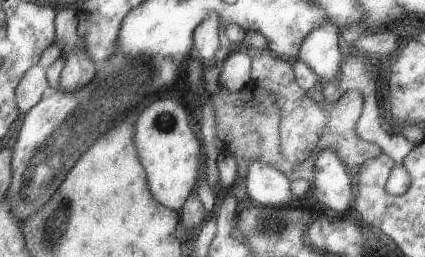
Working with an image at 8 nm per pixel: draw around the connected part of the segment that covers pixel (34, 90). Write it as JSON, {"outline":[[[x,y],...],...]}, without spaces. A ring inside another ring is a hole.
{"outline":[[[36,65],[30,69],[18,89],[18,104],[22,112],[28,114],[39,105],[44,100],[43,97],[49,87],[51,83],[47,77],[47,68]]]}

